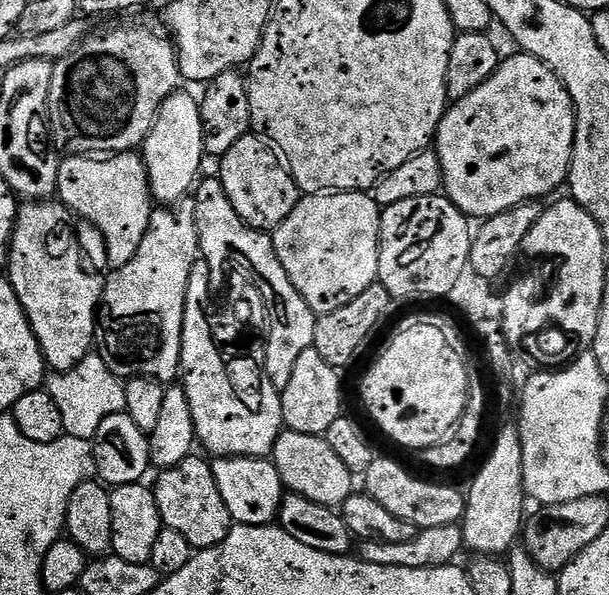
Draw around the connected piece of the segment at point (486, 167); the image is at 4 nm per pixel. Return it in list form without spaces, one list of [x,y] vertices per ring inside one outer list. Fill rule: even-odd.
[[[517,55],[510,56],[507,60],[505,57],[499,63],[495,75],[489,76],[479,88],[472,90],[472,94],[447,107],[446,114],[438,127],[436,151],[442,167],[444,195],[467,218],[473,218],[475,221],[478,219],[478,222],[485,222],[491,216],[504,214],[521,204],[541,201],[543,199],[541,196],[556,191],[561,184],[563,187],[570,175],[570,163],[574,157],[574,145],[570,142],[570,112],[566,112],[566,108],[558,108],[558,100],[566,100],[568,90],[562,92],[565,86],[560,82],[559,77],[554,80],[556,73],[546,76],[542,68],[538,68],[538,72],[526,72],[526,64],[530,64],[530,56]],[[530,84],[542,84],[542,88],[538,88],[542,96],[550,92],[550,132],[554,132],[554,136],[550,136],[550,140],[506,140],[506,136],[498,136],[498,140],[494,140],[494,120],[502,124],[502,116],[506,116],[506,100],[518,100],[518,104],[522,104],[526,96],[534,96],[534,92],[530,92]]]

